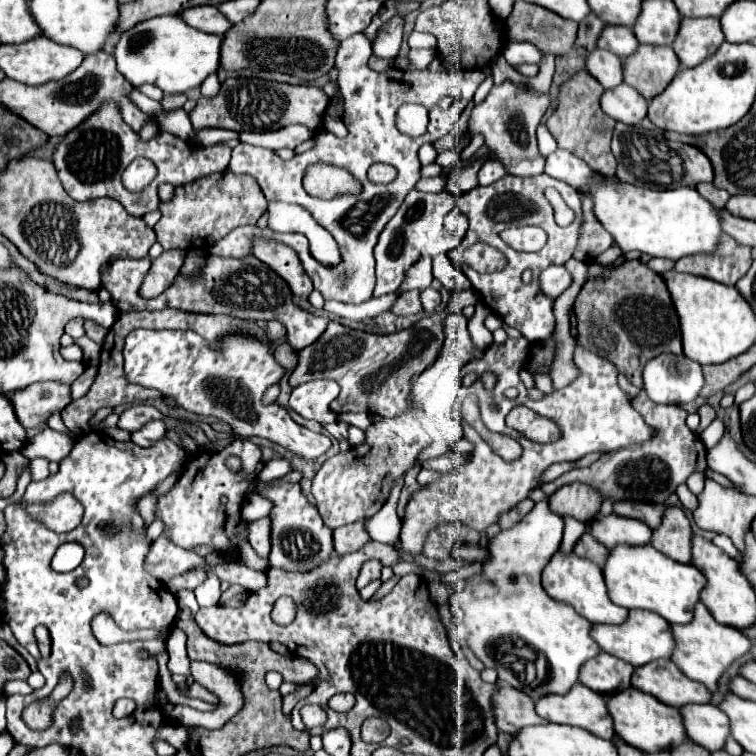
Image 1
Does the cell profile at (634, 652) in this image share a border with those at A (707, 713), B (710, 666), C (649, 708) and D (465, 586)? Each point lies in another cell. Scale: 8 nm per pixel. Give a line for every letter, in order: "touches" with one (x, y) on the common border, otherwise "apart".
A: apart
B: touches (672, 639)
C: apart
D: touches (593, 639)

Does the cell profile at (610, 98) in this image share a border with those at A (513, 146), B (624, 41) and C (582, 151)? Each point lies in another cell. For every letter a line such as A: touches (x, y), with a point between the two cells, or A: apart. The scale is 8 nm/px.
A: apart
B: apart
C: touches (602, 108)

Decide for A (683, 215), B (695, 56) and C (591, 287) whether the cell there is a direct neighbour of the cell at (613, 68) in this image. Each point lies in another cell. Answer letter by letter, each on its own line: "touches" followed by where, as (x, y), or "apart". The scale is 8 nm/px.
A: apart
B: apart
C: apart

